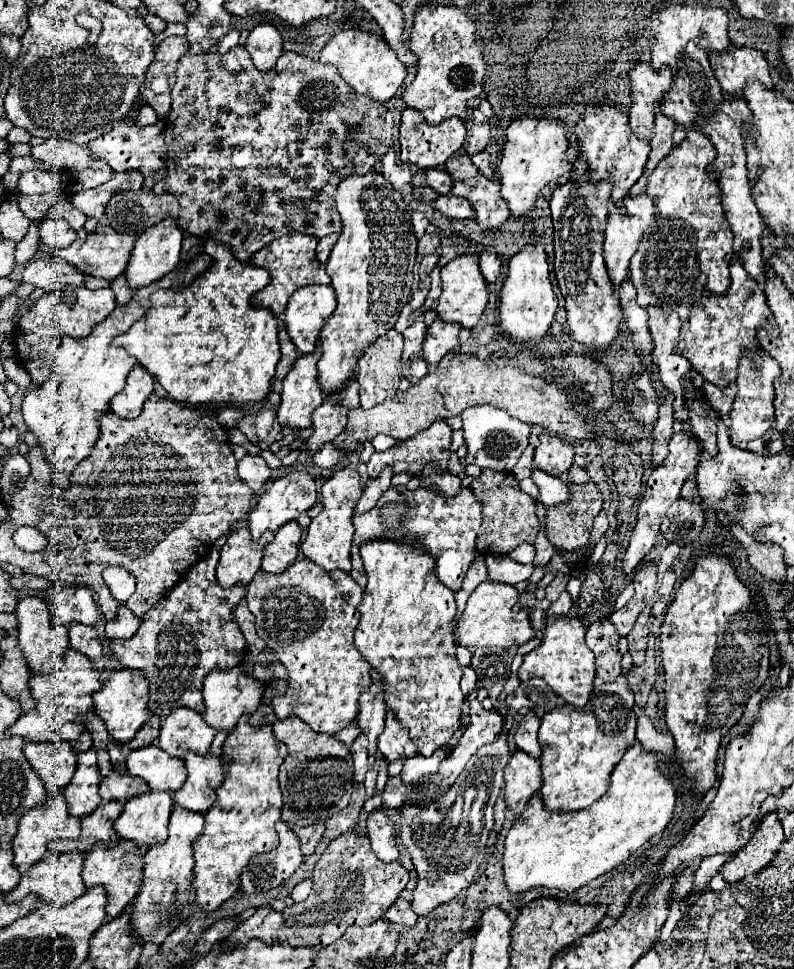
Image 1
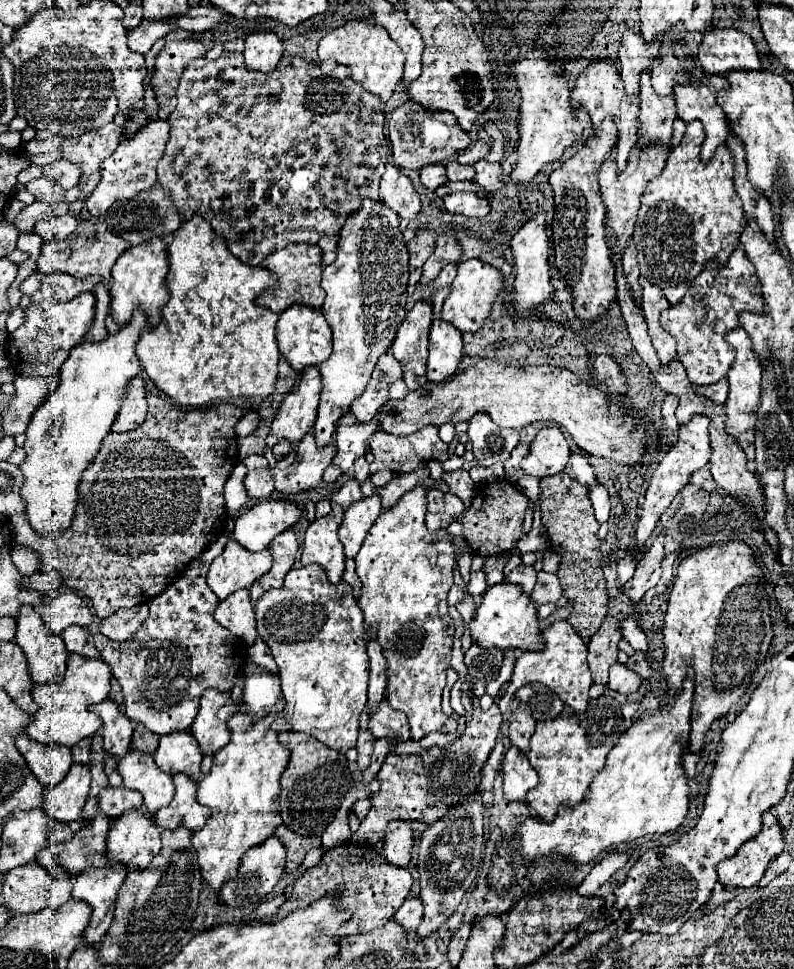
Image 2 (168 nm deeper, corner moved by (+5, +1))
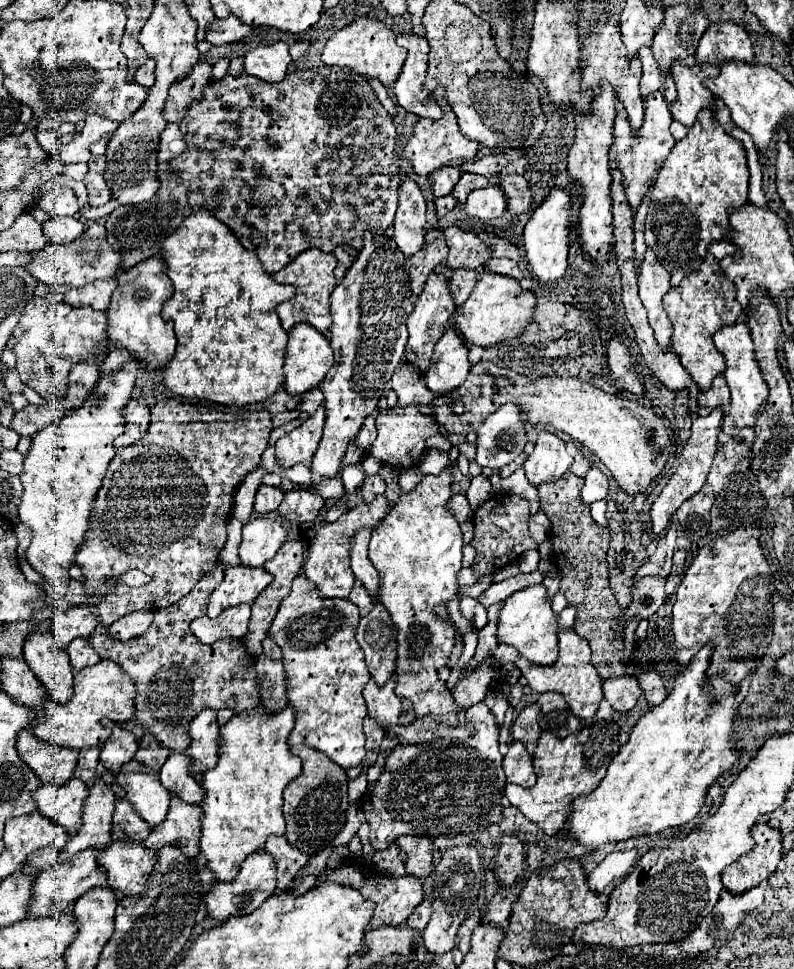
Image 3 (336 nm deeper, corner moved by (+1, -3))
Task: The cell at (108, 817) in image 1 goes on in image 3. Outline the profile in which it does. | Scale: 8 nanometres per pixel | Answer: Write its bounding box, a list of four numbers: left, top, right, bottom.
[27,849,107,917]

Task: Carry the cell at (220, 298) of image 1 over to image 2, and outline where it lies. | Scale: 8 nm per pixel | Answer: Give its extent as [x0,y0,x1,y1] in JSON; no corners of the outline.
[135,215,279,407]

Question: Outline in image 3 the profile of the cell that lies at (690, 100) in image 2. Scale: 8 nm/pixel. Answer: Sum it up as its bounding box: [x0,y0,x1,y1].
[669,61,713,125]

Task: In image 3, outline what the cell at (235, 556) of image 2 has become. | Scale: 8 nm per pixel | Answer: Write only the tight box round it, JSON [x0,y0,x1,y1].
[207,565,271,617]

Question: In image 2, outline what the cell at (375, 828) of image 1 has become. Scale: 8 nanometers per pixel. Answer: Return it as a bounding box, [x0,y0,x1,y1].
[383,821,413,867]

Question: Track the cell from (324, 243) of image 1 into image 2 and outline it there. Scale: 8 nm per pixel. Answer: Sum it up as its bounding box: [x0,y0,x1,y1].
[319,235,337,267]

